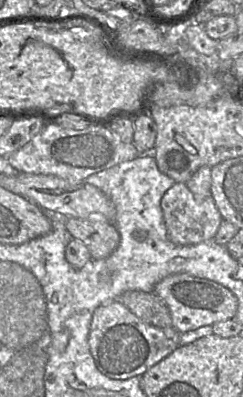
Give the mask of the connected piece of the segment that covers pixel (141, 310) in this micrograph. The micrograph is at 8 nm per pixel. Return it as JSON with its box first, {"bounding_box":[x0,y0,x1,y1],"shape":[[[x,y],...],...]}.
{"bounding_box":[118,290,173,328],"shape":[[[129,290],[118,299],[143,322],[159,328],[173,327],[169,308],[154,292]]]}

